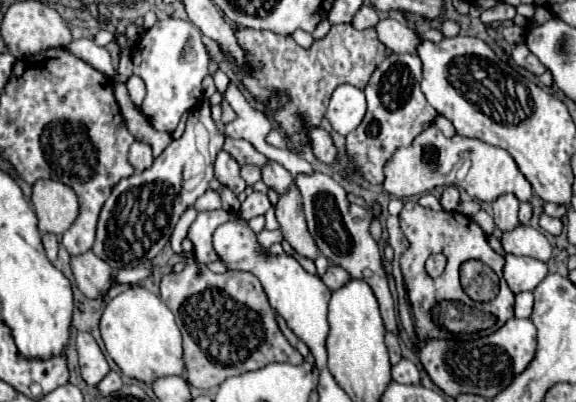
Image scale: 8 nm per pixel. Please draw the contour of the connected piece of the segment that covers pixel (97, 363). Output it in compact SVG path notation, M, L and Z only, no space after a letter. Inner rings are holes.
M89 332L77 334L77 352L79 352L79 366L83 380L89 386L97 386L109 374L109 364Z

